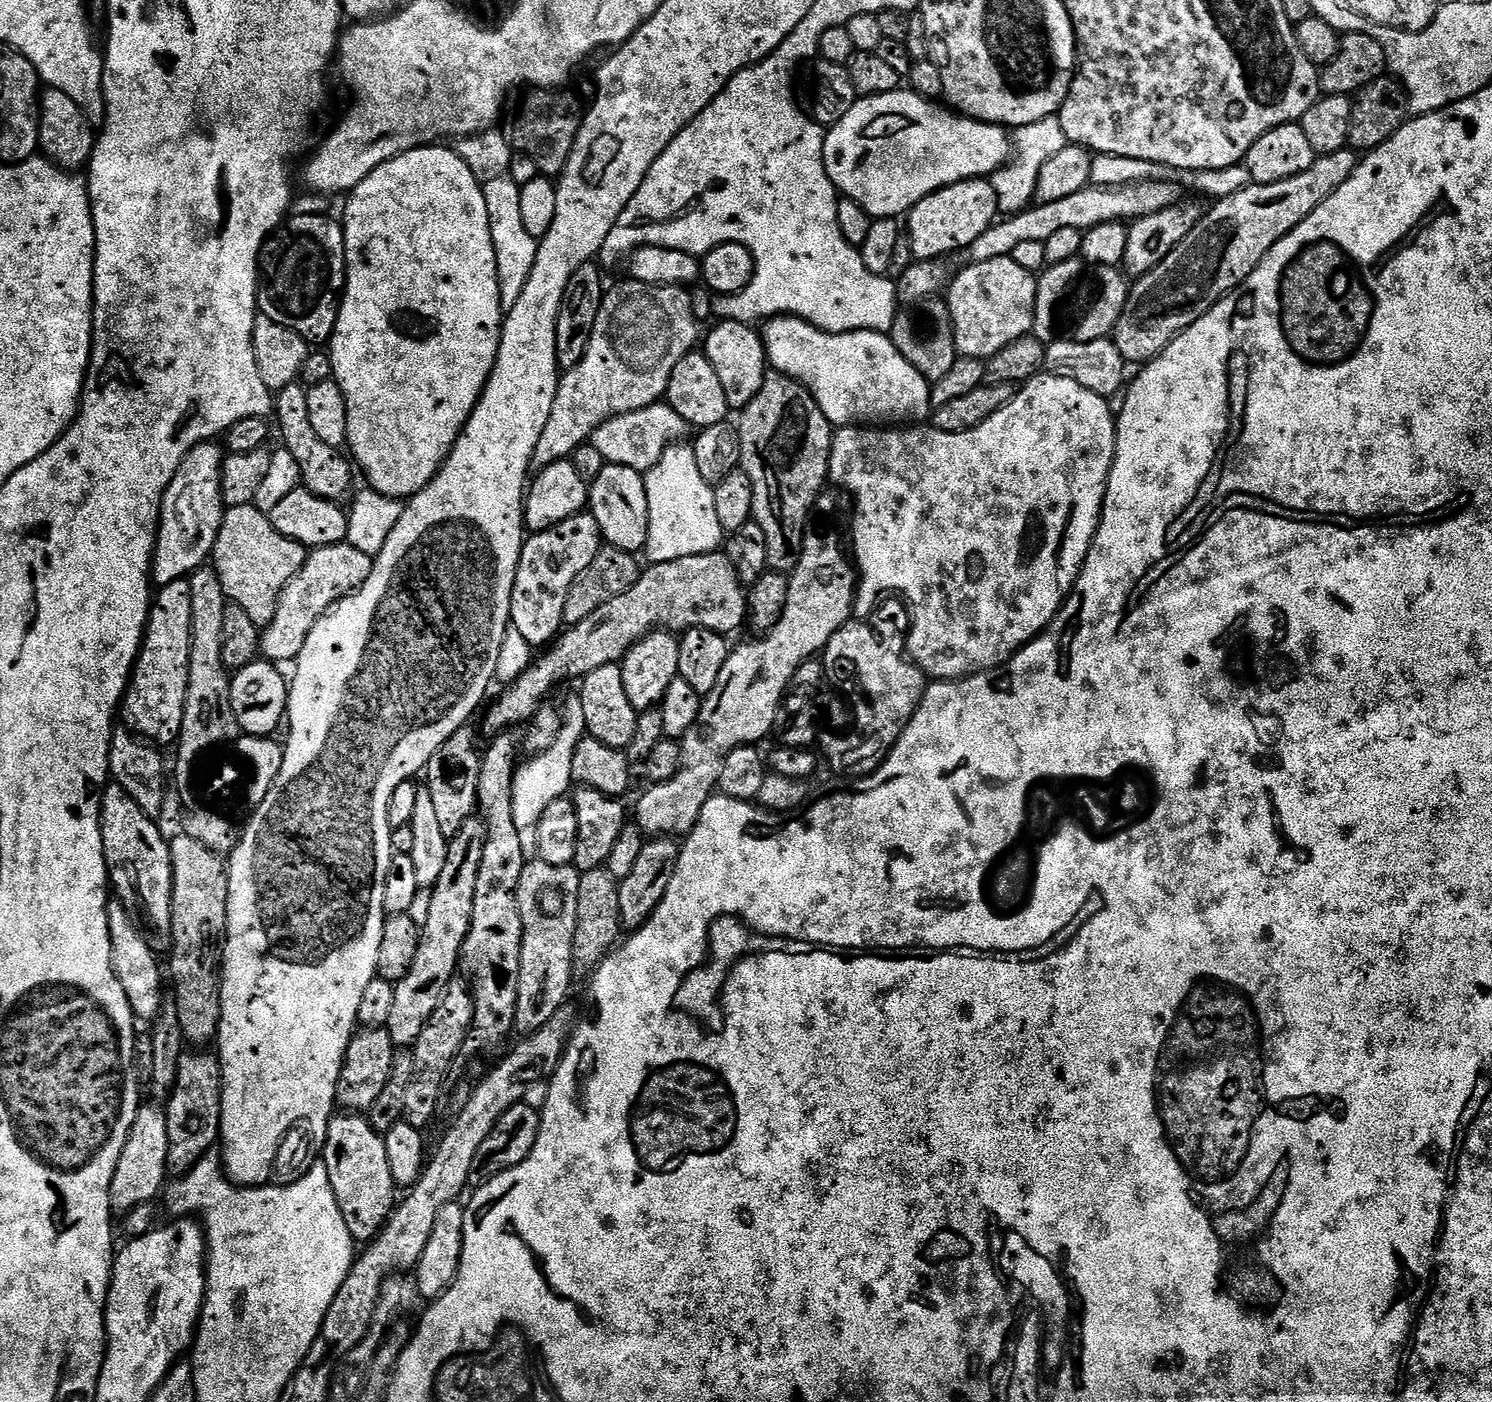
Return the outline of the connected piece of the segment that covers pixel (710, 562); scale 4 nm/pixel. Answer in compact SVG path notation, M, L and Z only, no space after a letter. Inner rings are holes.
M723 551L674 558L674 562L648 564L641 571L639 582L630 586L626 594L610 598L610 602L594 610L590 618L582 618L582 622L565 627L550 647L541 651L529 667L508 684L510 686L501 694L500 700L487 705L484 732L488 738L495 738L512 730L515 724L523 725L531 721L547 701L544 699L563 680L576 682L598 670L598 666L620 664L643 636L649 636L657 629L683 634L692 628L705 628L729 634L745 627L747 615L746 585L740 581L735 566Z

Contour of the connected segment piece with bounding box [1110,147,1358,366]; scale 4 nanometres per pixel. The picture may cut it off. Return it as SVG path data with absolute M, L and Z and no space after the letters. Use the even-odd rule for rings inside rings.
M1351 147L1343 148L1334 154L1317 156L1310 170L1294 174L1294 178L1286 178L1273 184L1250 183L1229 197L1215 201L1211 205L1213 208L1209 212L1207 209L1201 215L1200 221L1193 226L1190 234L1186 234L1186 238L1182 238L1182 242L1178 242L1178 246L1174 246L1174 250L1170 250L1170 254L1166 254L1166 258L1162 258L1162 262L1154 266L1154 270L1139 277L1129 287L1128 301L1110 337L1118 354L1122 354L1122 358L1129 365L1136 364L1135 366L1143 366L1158 354L1162 354L1162 350L1170 346L1175 336L1198 322L1198 318L1205 316L1223 296L1239 288L1277 242L1290 234L1314 210L1318 210L1318 206L1322 206L1322 202L1326 202L1330 194L1340 189L1342 182L1346 182L1346 178L1354 174L1357 163L1357 153Z

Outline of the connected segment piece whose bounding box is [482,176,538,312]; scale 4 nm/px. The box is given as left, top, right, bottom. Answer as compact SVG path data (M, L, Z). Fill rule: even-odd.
M511 177L491 179L482 186L486 200L487 217L490 218L491 241L494 242L495 260L498 266L500 304L507 312L518 300L522 287L533 269L538 242L527 233L522 223L520 184Z

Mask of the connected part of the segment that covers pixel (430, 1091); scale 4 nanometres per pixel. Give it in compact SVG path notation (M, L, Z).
M453 978L438 1002L438 1010L430 1014L430 1022L426 1022L422 1034L418 1034L418 1042L411 1049L414 1074L410 1078L410 1086L406 1086L403 1123L424 1130L435 1118L436 1111L440 1108L440 1095L444 1092L444 1083L448 1080L448 1071L451 1070L456 1055L461 1055L468 1025L471 1023L472 990L469 981Z

